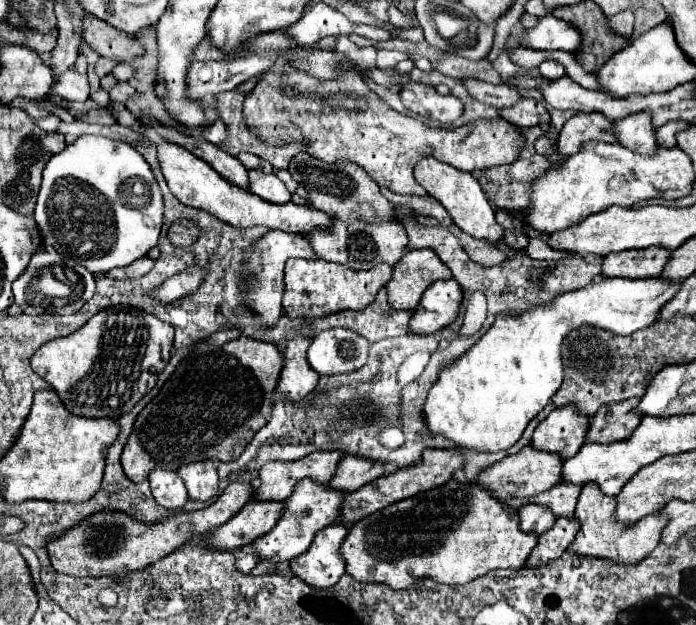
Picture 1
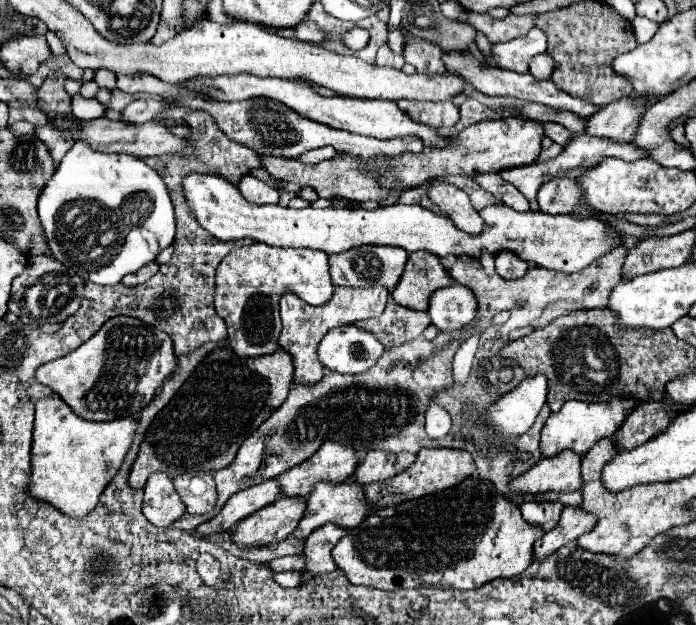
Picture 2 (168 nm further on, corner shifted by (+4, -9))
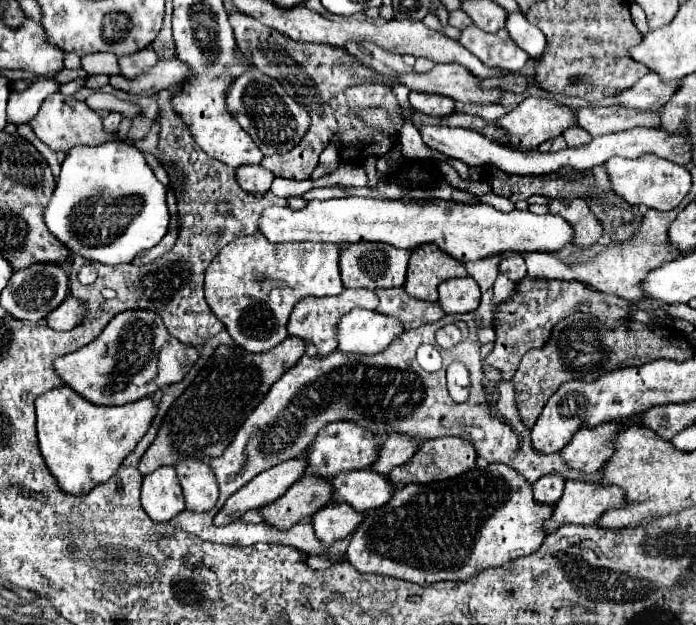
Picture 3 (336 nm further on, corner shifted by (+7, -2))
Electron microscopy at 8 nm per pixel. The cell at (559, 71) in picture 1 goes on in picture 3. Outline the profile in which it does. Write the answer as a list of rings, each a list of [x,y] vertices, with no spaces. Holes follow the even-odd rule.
[[[508,13],[506,29],[510,37],[516,41],[520,49],[524,49],[532,59],[540,59],[546,49],[546,39],[538,27],[530,25],[524,17],[524,13]]]

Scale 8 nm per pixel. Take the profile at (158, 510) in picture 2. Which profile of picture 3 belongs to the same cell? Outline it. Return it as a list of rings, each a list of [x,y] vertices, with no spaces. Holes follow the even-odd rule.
[[[158,467],[154,473],[144,477],[142,507],[158,523],[170,521],[184,511],[184,497],[174,467]]]

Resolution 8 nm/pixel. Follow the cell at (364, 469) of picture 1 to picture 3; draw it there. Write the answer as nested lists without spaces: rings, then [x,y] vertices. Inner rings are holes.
[[[398,433],[390,435],[386,439],[386,443],[380,447],[378,459],[370,465],[372,471],[380,473],[380,475],[388,475],[394,467],[404,465],[416,451],[418,443],[410,437],[398,437]]]

